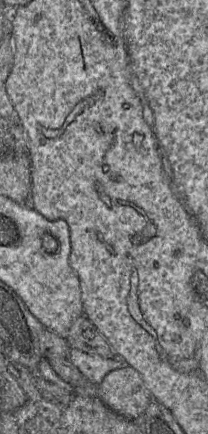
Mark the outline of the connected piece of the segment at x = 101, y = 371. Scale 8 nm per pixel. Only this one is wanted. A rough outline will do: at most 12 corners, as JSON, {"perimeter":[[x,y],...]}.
{"perimeter":[[71,348],[68,360],[93,384],[123,367],[103,358]]}

